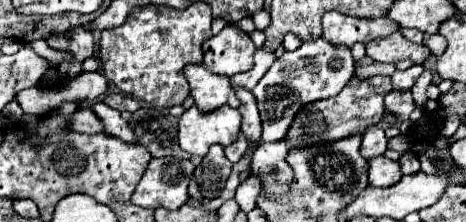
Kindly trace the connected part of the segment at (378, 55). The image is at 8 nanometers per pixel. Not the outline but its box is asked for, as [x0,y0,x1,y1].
[366,30,430,64]

